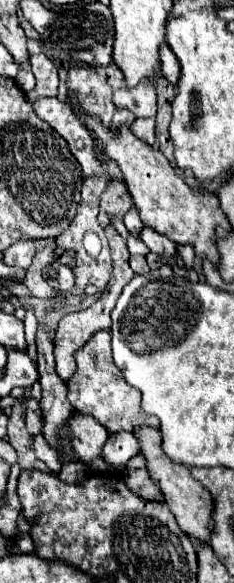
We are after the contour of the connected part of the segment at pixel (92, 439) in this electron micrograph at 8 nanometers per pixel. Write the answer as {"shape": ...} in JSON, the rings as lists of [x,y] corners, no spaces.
{"shape":[[[74,413],[74,417],[70,419],[72,447],[80,455],[82,463],[86,463],[92,471],[112,469],[98,457],[109,435],[106,427],[98,425],[98,421],[94,421],[94,417],[82,417],[82,413]]]}

